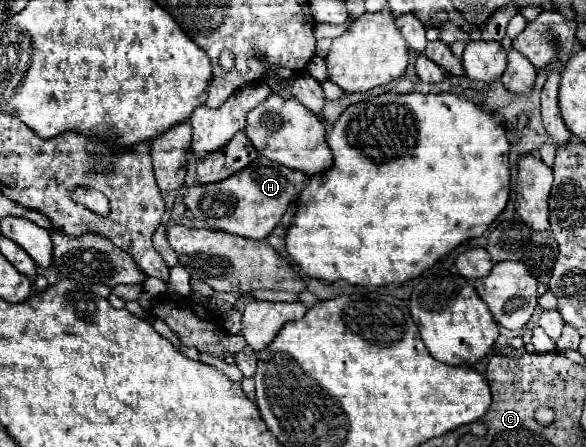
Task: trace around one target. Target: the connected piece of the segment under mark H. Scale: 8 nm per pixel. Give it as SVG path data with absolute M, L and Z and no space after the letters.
M259 157L257 161L253 161L253 165L249 165L249 169L239 171L227 181L219 181L215 185L187 187L185 207L197 219L205 221L209 229L263 241L281 223L281 217L287 211L289 203L297 197L297 193L303 191L303 181L305 175L301 171Z

